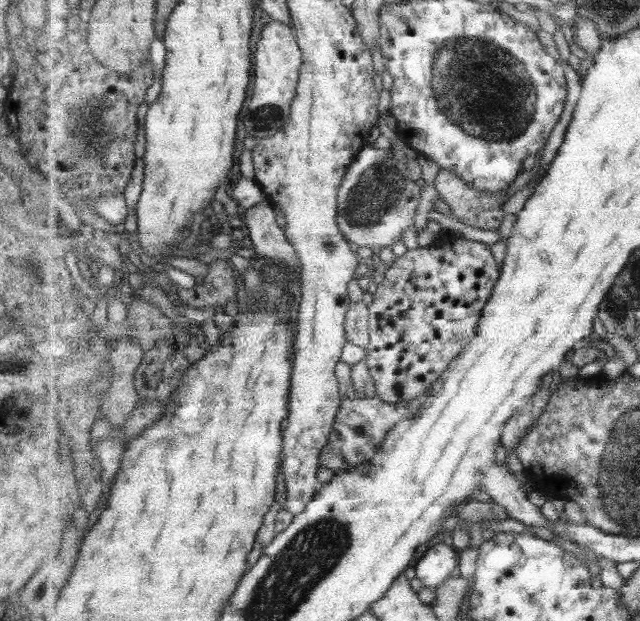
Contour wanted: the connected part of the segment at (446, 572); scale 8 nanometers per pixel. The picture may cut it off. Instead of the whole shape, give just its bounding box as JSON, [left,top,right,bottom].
[415,543,458,589]

